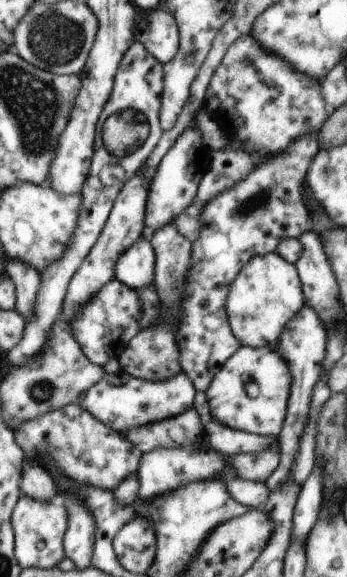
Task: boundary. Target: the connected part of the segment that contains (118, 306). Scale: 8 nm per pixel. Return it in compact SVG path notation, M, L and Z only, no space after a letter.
M114 280L104 285L97 296L94 295L81 312L75 315L71 327L88 360L104 368L108 361L118 359L129 340L141 330L142 317L143 308L135 289Z

